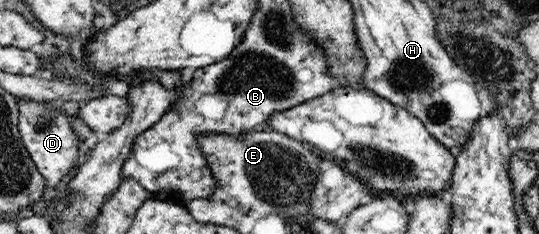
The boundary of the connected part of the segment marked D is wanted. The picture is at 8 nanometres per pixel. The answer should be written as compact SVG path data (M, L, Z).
M32 99L28 103L20 103L20 135L30 157L38 171L46 180L47 187L54 187L70 173L78 159L78 137L74 135L70 123L66 121L64 111L48 109L44 103Z

